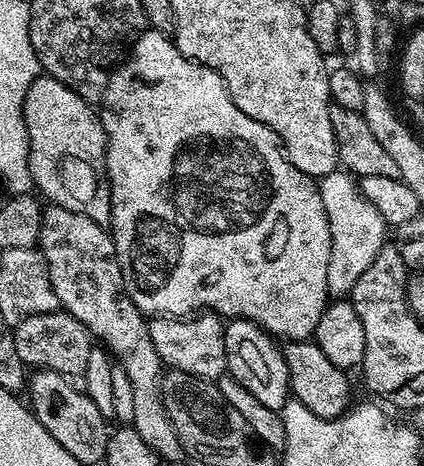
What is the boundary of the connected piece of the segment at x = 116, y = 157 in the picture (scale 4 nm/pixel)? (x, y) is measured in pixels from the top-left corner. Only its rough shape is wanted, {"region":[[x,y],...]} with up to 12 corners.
{"region":[[167,34],[100,102],[143,315],[313,338],[318,181]]}

